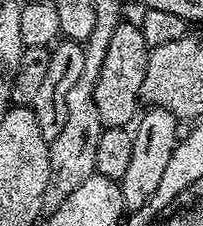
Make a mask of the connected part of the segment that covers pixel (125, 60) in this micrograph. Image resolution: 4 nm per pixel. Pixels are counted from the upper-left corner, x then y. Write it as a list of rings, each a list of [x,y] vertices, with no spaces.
[[[123,22],[112,30],[104,66],[100,66],[100,78],[96,78],[96,110],[100,113],[103,128],[125,128],[131,123],[130,119],[133,121],[139,115],[140,86],[144,86],[144,70],[148,70],[150,50],[137,23]]]

